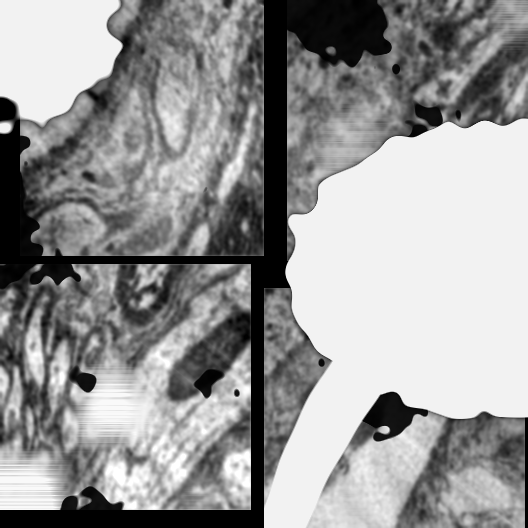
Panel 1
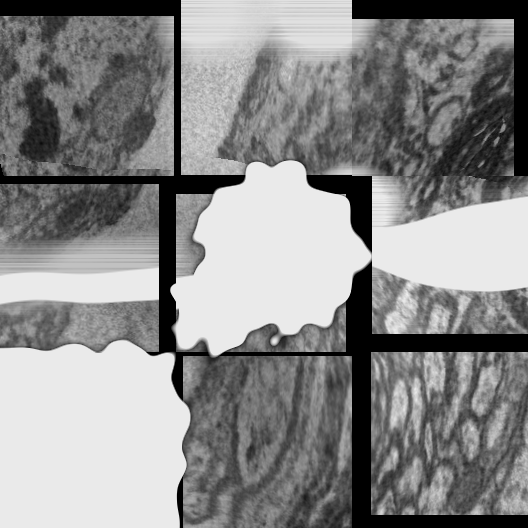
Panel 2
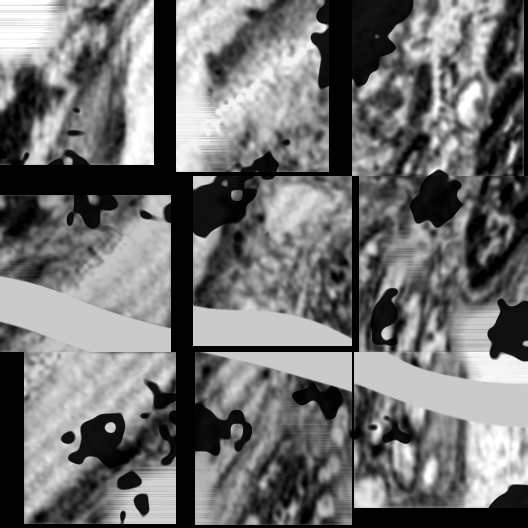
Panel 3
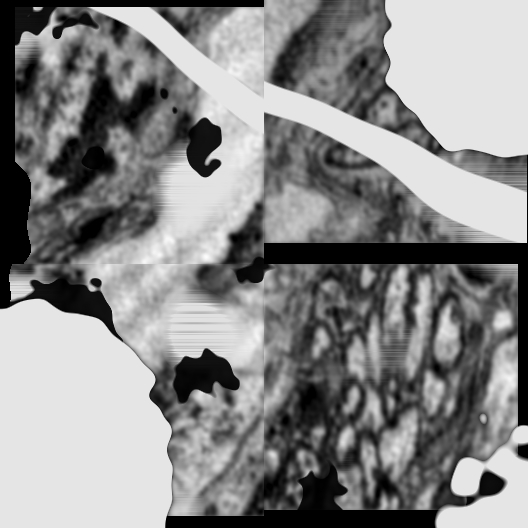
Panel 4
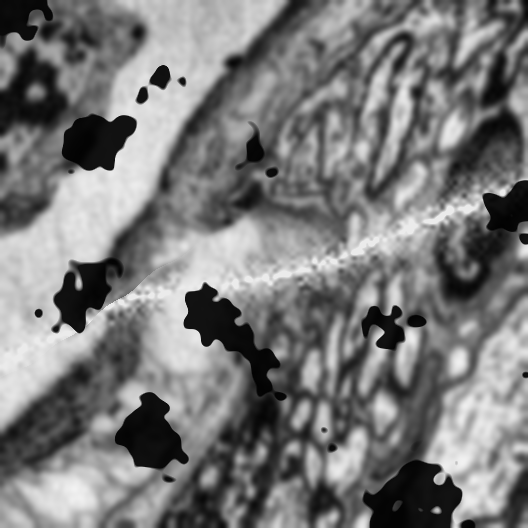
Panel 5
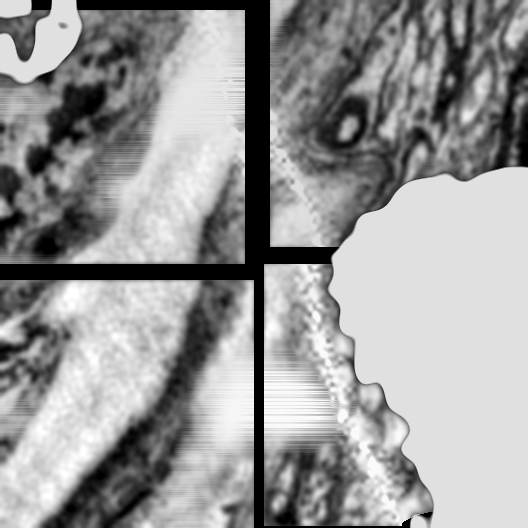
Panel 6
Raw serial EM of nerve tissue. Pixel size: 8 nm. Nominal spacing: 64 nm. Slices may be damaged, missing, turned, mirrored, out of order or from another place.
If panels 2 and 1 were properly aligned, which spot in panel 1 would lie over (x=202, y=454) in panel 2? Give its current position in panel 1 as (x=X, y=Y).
(x=118, y=139)

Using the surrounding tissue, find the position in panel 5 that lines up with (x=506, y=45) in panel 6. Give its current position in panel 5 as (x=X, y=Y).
(x=449, y=130)

